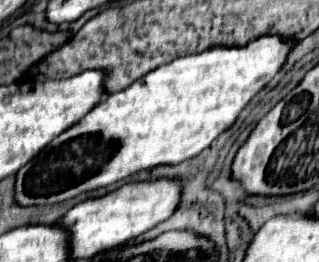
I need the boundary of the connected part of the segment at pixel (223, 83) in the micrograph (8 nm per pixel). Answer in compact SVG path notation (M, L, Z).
M261 35L243 47L211 47L199 55L185 55L167 65L161 65L135 81L123 91L103 99L79 123L63 131L49 147L33 157L21 171L17 171L17 203L19 205L51 205L71 199L79 193L107 187L129 177L135 171L151 169L155 165L173 165L199 155L223 131L227 131L245 105L267 87L267 83L283 69L287 55L297 45L295 39L285 41L279 35Z

